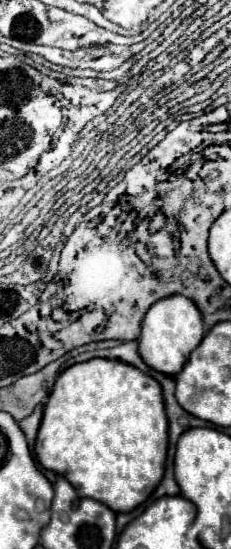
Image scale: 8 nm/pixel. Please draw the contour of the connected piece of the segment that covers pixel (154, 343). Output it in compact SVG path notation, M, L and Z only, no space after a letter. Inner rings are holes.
M171 295L157 301L147 311L143 319L143 329L139 335L139 353L151 369L165 373L169 377L175 377L187 363L189 353L201 343L203 335L205 335L205 325L195 303L187 301L187 297Z

